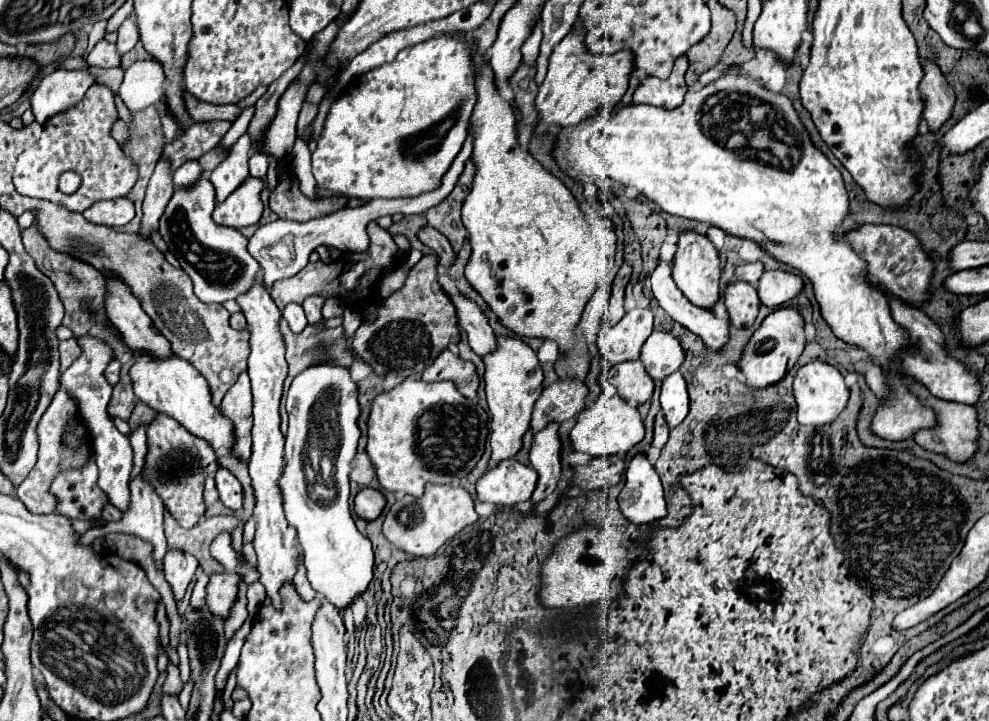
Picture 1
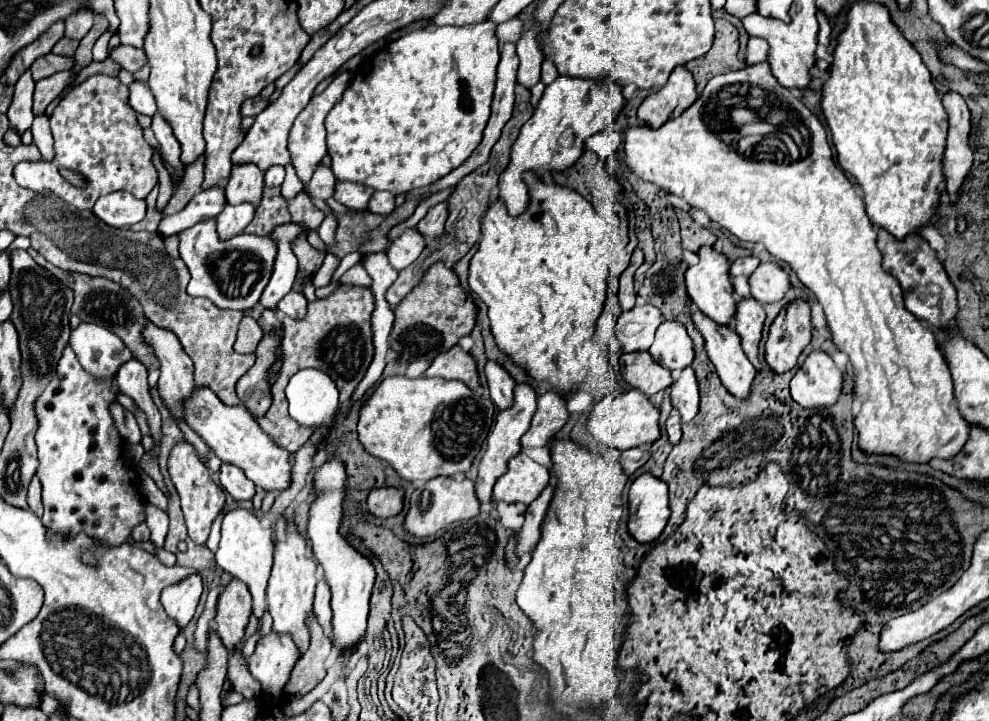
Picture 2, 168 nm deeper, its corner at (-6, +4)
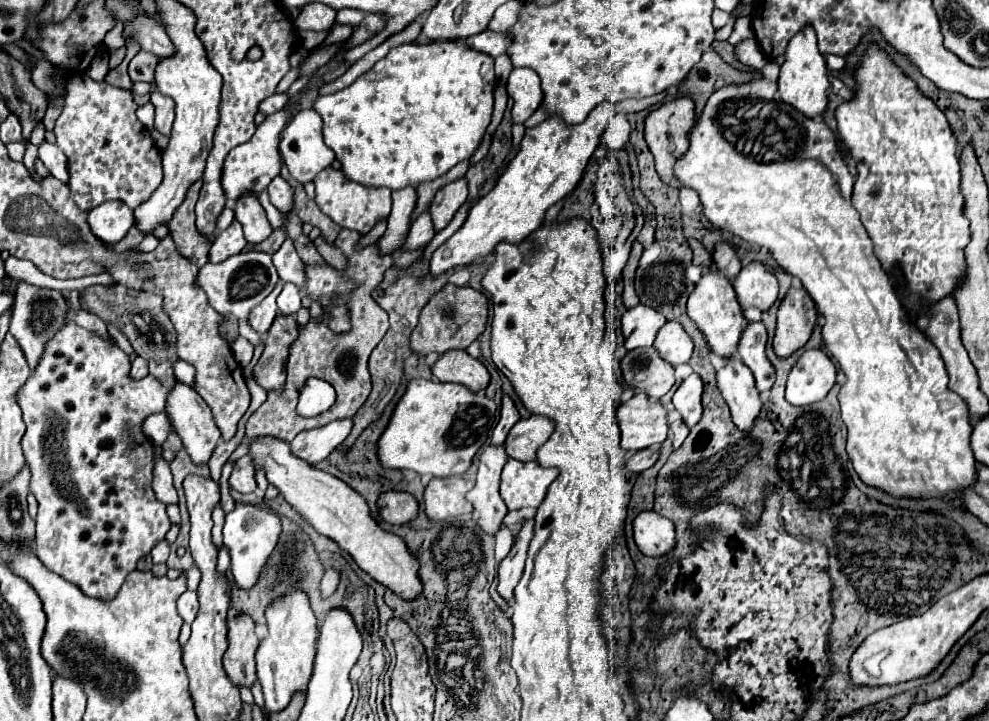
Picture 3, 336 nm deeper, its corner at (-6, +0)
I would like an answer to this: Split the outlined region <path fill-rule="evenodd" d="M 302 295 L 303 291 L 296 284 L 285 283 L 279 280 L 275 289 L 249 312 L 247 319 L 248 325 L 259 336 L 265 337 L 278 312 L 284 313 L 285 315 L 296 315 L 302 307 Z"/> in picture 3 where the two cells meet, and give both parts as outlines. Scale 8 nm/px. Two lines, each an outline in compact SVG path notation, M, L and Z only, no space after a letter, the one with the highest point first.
M279 280L275 289L249 312L247 319L248 325L253 328L259 336L265 337L265 334L269 332L271 324L273 324L273 320L275 320L275 316L278 315L276 300L284 286L285 282Z
M285 283L281 293L277 297L278 312L285 315L296 315L301 309L301 297L303 291L293 283Z

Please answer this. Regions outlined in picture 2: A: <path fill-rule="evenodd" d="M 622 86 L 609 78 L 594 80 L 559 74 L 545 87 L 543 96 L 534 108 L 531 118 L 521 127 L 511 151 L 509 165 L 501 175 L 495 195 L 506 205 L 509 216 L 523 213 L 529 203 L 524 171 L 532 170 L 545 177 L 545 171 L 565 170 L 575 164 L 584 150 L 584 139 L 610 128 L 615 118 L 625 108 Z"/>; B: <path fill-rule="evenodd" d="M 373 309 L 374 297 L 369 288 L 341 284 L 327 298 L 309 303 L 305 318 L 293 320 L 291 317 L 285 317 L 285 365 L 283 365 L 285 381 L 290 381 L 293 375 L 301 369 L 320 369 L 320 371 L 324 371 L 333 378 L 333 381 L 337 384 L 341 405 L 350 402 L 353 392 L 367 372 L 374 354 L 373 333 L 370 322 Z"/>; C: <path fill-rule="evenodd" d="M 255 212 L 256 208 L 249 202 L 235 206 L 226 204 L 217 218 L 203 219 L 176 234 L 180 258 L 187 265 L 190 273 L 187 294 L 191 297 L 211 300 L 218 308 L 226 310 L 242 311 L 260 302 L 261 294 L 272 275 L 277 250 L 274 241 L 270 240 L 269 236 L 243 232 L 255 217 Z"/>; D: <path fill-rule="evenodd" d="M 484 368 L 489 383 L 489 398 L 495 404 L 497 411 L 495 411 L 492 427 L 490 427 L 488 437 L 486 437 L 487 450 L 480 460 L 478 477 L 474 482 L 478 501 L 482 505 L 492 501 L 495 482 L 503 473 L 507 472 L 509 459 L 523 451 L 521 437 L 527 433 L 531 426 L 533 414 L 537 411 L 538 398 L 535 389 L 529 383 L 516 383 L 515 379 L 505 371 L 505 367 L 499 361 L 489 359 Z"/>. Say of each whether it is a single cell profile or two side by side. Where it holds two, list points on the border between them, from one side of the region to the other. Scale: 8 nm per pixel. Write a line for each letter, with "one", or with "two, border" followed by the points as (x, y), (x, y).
A: one
B: one
C: two, border (216, 218), (216, 232), (223, 239), (242, 232)
D: two, border (516, 383), (512, 388), (510, 405), (506, 409), (502, 408), (497, 411)

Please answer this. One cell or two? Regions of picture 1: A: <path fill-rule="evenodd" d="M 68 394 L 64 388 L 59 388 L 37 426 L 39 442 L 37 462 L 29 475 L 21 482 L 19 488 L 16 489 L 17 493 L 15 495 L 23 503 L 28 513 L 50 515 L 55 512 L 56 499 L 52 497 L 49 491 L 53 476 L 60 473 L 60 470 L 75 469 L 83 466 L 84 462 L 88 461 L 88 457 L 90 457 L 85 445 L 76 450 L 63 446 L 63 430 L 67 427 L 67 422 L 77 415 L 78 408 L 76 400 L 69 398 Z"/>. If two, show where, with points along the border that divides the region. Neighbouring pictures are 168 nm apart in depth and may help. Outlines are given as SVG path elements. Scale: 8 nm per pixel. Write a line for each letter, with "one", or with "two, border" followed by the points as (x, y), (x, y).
A: one

